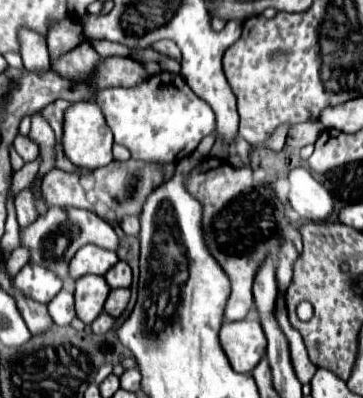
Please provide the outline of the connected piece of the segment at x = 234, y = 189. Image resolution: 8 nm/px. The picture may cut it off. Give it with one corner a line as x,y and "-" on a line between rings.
204,159
190,175
188,179
188,191
204,205
204,237
210,247
210,253
216,257
216,261
222,265
222,269
228,273
232,281
232,293
224,311
224,317
228,321
240,321
246,319
252,313
252,285
256,271
262,267
264,259
280,249
282,225
288,225
290,221
284,217
284,211
288,205
282,205
272,189
270,183
258,183
254,181
252,169
236,169
226,161
220,159

